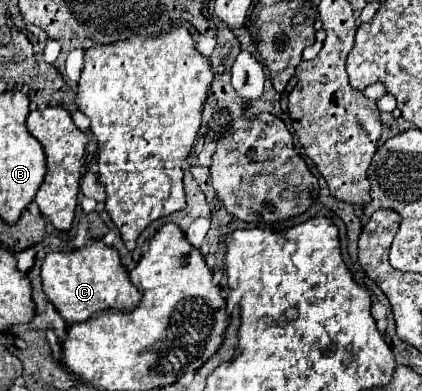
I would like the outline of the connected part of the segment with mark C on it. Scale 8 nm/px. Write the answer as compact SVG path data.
M101 240L73 252L47 254L41 266L41 278L45 296L69 326L85 322L103 310L135 310L141 302L141 292L131 284L117 250L105 246Z

